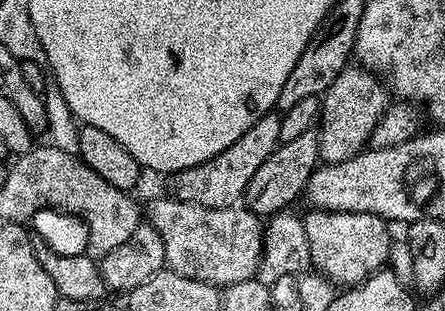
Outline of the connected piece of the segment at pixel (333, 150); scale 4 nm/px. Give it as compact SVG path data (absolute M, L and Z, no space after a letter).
M350 66L342 70L339 78L331 82L324 96L320 97L321 114L315 125L317 129L317 141L319 142L319 154L321 155L321 164L338 164L347 162L355 158L361 152L365 151L371 130L375 130L378 122L385 117L385 111L391 103L391 93L384 83L373 73L368 72L366 68L360 66Z

